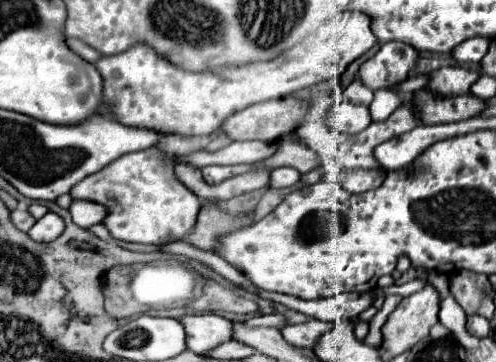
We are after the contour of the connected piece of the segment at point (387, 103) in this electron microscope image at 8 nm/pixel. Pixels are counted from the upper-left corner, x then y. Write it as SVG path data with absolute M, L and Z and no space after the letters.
M386 92L386 94L382 94L380 98L374 94L374 100L372 100L372 104L370 104L370 114L372 114L372 120L374 122L382 122L382 120L386 120L401 104L401 99L390 98L390 92Z

